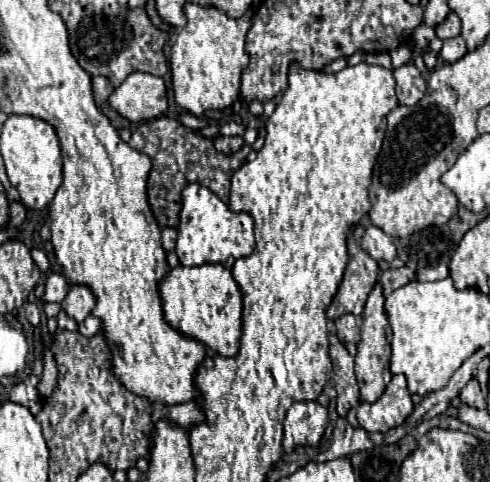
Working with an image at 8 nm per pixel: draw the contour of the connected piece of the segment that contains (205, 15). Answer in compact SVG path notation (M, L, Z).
M186 4L184 14L188 22L178 34L170 54L170 72L176 102L194 116L202 116L206 110L228 108L240 94L240 76L248 64L244 40L252 24L250 14L232 20L218 8L198 4Z

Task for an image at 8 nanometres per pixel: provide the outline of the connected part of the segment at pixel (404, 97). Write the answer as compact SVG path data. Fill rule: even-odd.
M412 62L396 68L394 78L396 78L396 96L400 104L414 106L426 94L426 80Z

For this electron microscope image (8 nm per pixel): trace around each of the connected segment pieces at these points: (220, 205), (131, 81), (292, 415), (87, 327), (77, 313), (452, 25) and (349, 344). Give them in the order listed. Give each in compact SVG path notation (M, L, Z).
M188 184L182 190L182 212L180 212L180 226L176 238L176 254L182 266L202 266L204 262L216 262L224 268L232 268L232 264L242 258L250 256L254 250L254 220L246 212L232 212L228 206L206 186Z
M146 72L130 74L108 98L110 106L130 122L162 116L168 110L164 80Z
M294 402L284 420L284 452L290 454L298 446L320 446L326 424L328 412L318 402Z
M90 314L90 316L80 324L78 330L80 330L82 336L94 336L94 334L98 334L98 332L102 330L102 320Z
M74 284L72 290L68 292L68 296L62 300L62 308L76 322L82 322L92 312L94 306L96 306L96 298L94 298L92 290L82 284Z
M450 12L446 16L446 20L442 24L438 24L434 30L436 30L436 36L442 40L454 38L460 34L460 20L458 20L458 16L454 16L454 12Z
M344 314L336 320L336 334L342 340L342 344L346 346L346 350L354 356L356 354L356 344L358 344L358 320L354 314Z

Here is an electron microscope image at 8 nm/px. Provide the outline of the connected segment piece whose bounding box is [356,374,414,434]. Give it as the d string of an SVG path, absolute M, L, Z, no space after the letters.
M402 374L392 376L386 392L374 404L358 406L358 424L368 432L388 432L406 422L412 414L414 404L406 388L406 378Z

